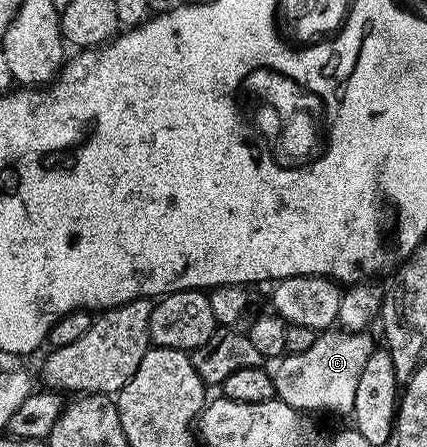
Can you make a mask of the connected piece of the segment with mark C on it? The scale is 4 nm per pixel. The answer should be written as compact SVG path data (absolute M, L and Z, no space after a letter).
M332 328L320 333L305 351L288 353L278 359L276 366L279 367L273 370L275 397L300 412L328 410L331 414L350 415L353 399L357 397L357 380L361 380L361 368L365 368L365 360L369 360L373 349L369 335Z

